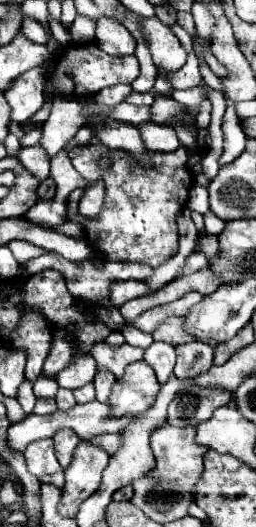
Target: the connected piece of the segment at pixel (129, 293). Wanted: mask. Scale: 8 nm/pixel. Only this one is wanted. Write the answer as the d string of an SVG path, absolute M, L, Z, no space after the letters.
M116 281L112 285L110 301L112 301L114 307L120 307L134 297L146 297L146 295L152 295L152 293L154 293L154 289L150 289L150 285L146 285L142 281L124 281L124 283Z

